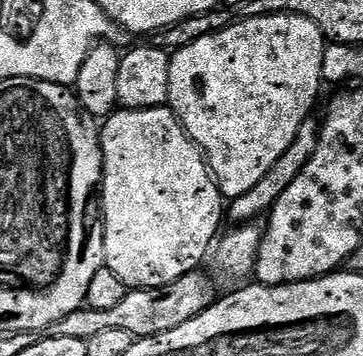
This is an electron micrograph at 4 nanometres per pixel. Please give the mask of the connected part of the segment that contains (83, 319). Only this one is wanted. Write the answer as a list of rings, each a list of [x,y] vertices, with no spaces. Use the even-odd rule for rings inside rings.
[[[204,270],[192,271],[190,275],[179,277],[179,281],[171,281],[171,285],[162,287],[147,287],[144,289],[130,290],[115,305],[115,309],[106,311],[91,311],[82,309],[55,321],[47,332],[48,337],[75,337],[87,340],[95,337],[102,329],[127,329],[135,337],[158,335],[175,329],[175,325],[183,325],[183,321],[191,321],[199,313],[206,311],[213,302],[213,283],[204,275]]]

